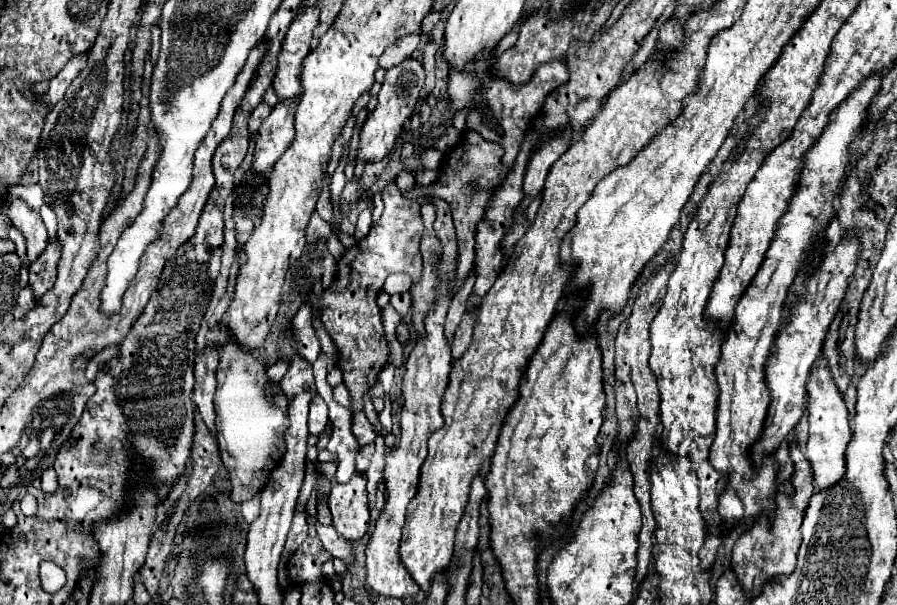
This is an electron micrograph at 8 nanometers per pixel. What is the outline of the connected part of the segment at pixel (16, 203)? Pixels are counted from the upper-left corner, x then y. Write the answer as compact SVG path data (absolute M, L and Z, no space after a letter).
M9 198L5 202L5 212L13 218L13 226L25 236L27 258L35 262L47 246L47 230L37 210L31 210L23 200Z

